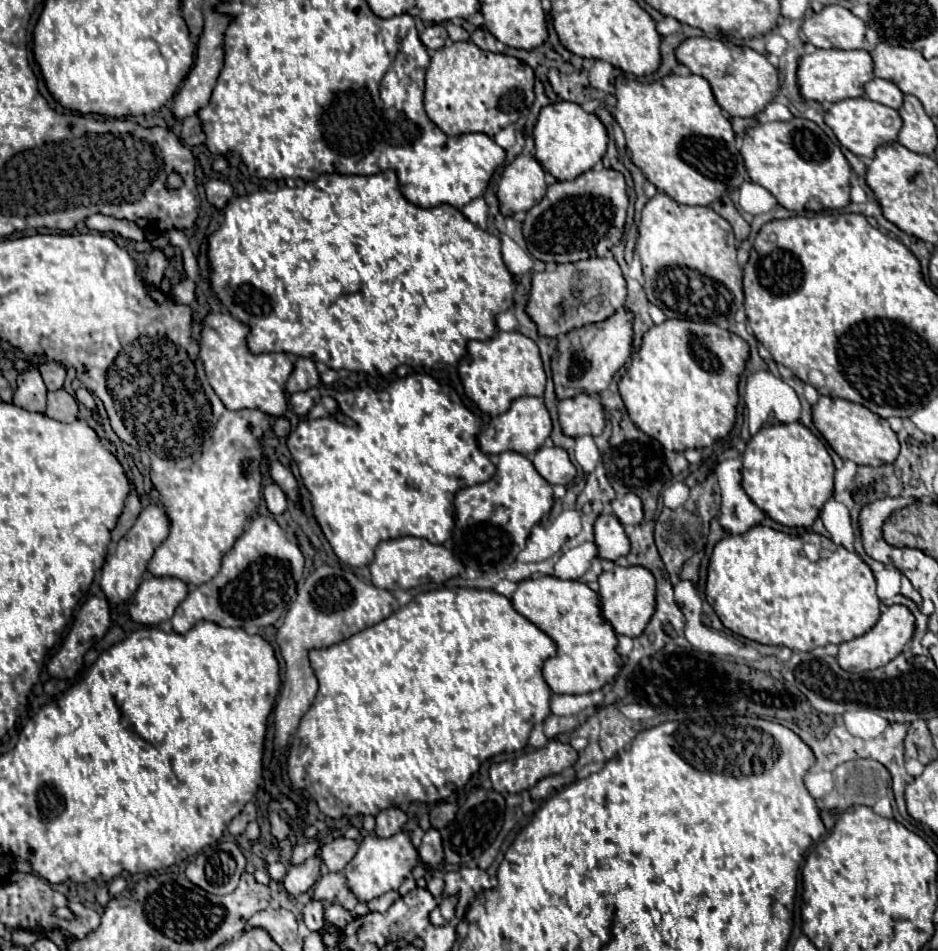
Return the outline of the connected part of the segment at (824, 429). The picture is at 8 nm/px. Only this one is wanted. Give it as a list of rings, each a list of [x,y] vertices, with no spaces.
[[[821,396],[817,404],[811,406],[811,410],[813,410],[815,428],[843,460],[851,460],[855,464],[865,464],[865,466],[881,466],[881,464],[893,464],[893,460],[897,458],[899,442],[895,432],[889,428],[887,420],[873,414],[865,406],[853,404],[843,398]]]

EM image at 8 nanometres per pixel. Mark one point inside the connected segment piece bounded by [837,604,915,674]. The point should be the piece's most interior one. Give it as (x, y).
(888, 637)

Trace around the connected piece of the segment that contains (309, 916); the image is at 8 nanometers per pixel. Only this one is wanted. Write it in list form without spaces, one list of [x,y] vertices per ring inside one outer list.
[[[311,900],[311,902],[303,908],[303,920],[305,920],[305,926],[307,926],[311,932],[321,932],[321,930],[325,928],[325,924],[323,924],[323,904]]]

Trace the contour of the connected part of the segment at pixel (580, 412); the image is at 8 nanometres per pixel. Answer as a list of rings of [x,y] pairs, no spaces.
[[[587,394],[561,400],[557,404],[557,410],[559,410],[559,424],[565,436],[571,438],[579,438],[585,434],[599,436],[605,428],[605,416],[599,400]]]

